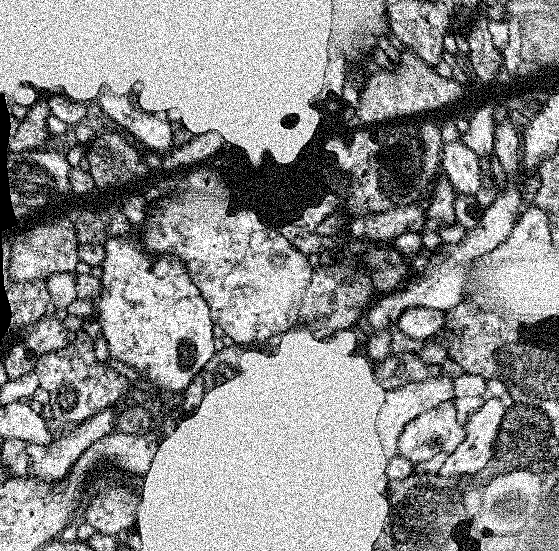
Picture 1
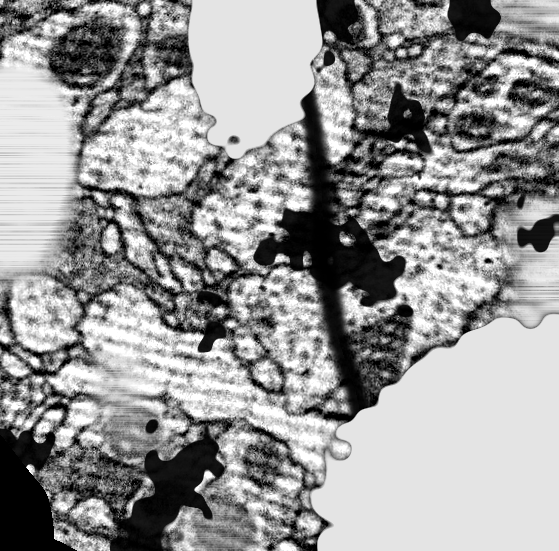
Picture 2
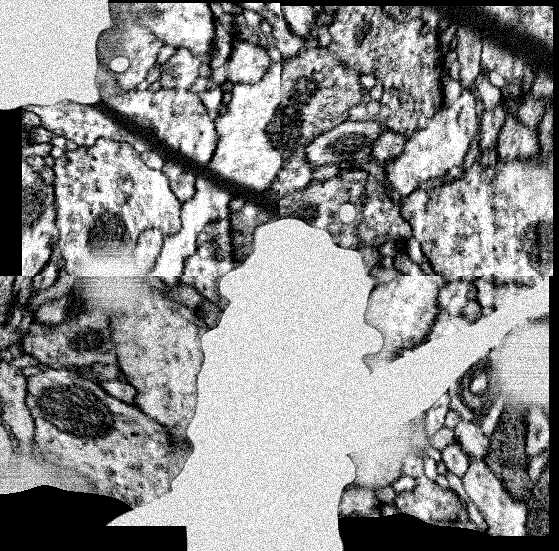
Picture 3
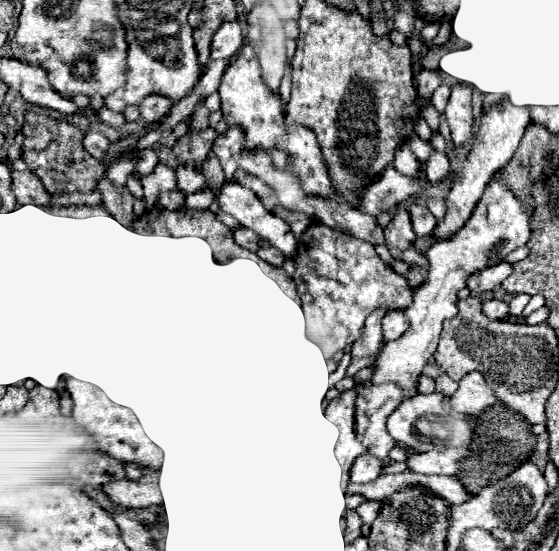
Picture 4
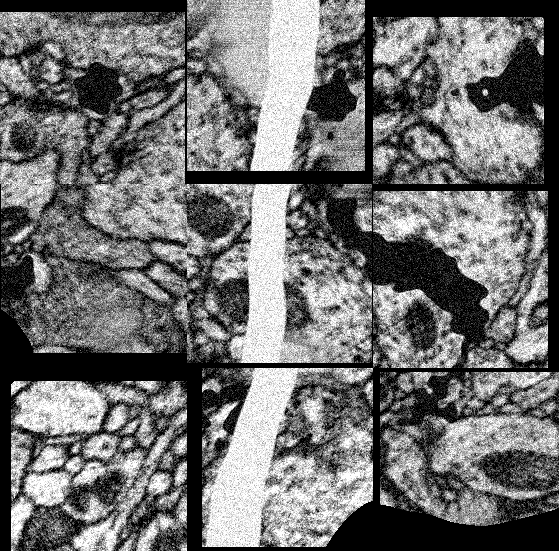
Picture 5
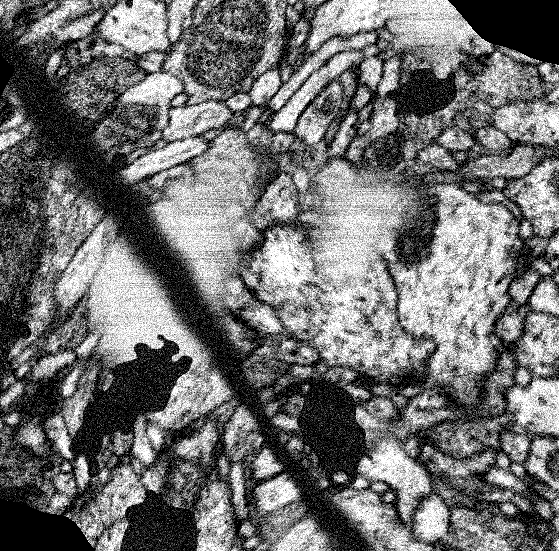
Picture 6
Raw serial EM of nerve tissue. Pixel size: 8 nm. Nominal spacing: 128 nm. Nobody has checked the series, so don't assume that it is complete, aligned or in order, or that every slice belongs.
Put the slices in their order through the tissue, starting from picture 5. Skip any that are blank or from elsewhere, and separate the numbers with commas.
5, 3, 2, 4, 1, 6

